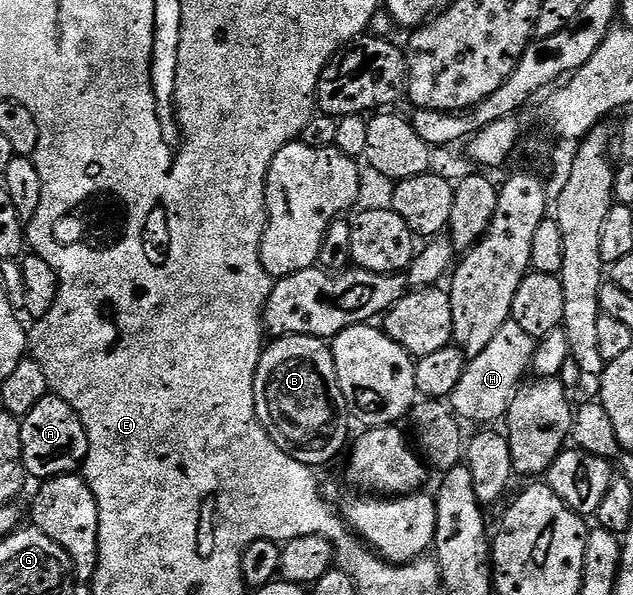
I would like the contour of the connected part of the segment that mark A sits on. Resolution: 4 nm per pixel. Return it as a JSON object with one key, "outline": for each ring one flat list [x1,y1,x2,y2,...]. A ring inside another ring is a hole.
{"outline":[[48,396,39,399,21,423,21,461,30,478,48,479,65,473,77,473,89,456,87,431,77,412,61,397]]}

